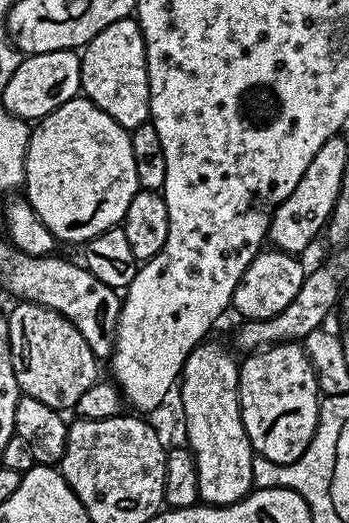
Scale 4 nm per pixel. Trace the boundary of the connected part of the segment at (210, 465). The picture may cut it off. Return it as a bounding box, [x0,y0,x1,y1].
[180,341,256,506]

